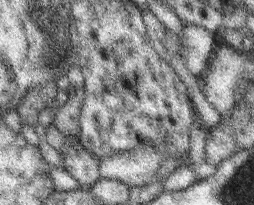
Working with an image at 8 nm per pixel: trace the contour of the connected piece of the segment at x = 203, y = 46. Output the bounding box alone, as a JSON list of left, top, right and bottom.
[177,24,218,76]

